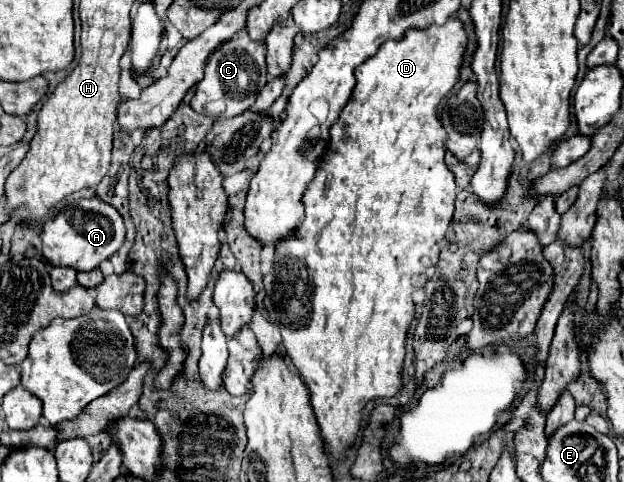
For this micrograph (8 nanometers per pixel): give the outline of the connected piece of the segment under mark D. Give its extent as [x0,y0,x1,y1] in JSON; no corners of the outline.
[264,19,466,459]

